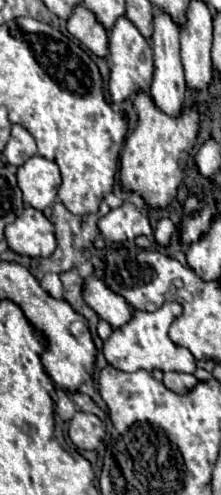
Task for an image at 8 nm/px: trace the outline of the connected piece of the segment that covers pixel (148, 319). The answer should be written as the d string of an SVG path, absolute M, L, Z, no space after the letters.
M170 301L164 303L160 309L156 309L154 313L148 311L136 311L132 321L128 325L124 325L122 329L116 329L110 339L104 343L104 357L106 361L120 369L120 371L138 371L138 369L146 369L146 371L182 371L182 373L194 373L196 371L196 359L194 355L186 349L180 347L176 343L170 341L168 337L168 329L172 325L172 321L182 313L180 303Z

